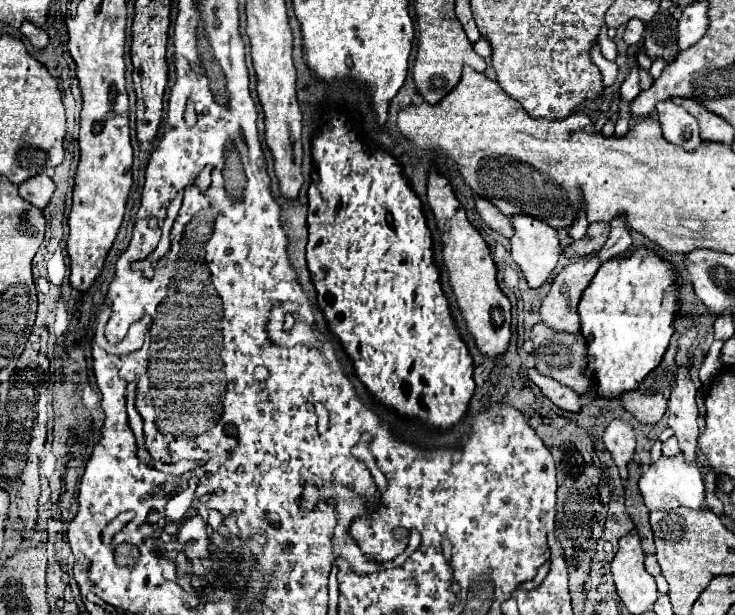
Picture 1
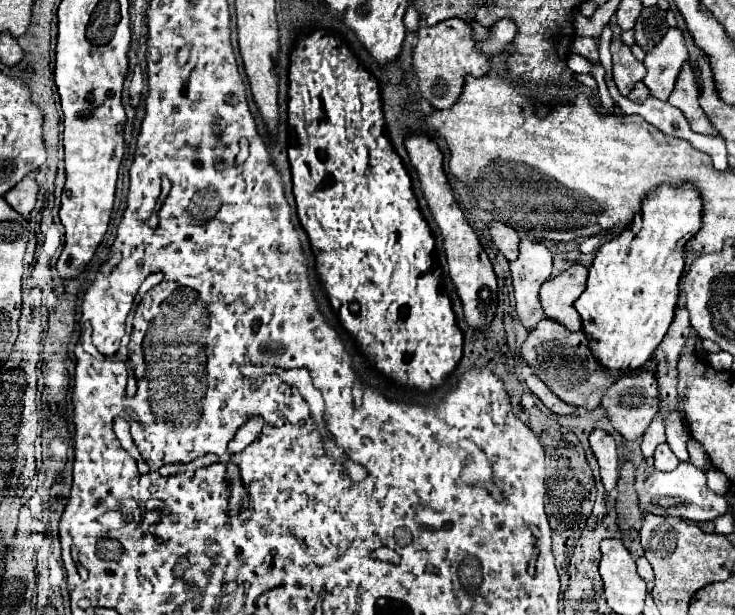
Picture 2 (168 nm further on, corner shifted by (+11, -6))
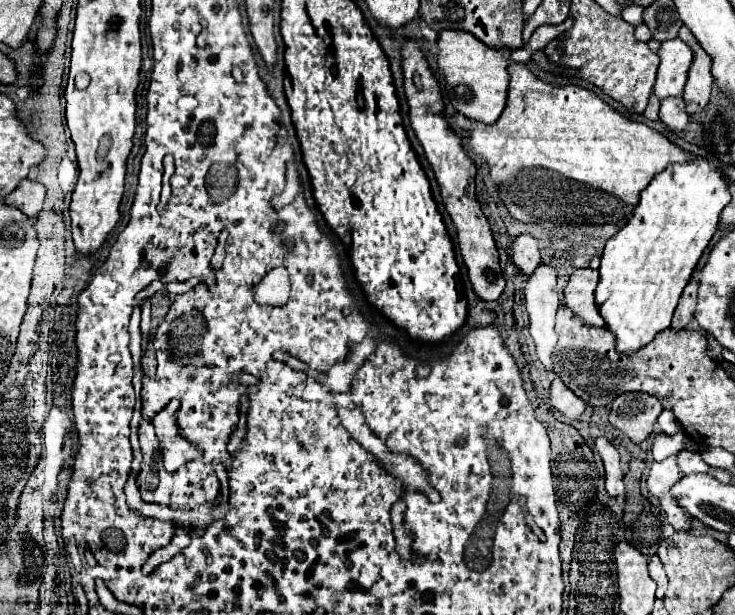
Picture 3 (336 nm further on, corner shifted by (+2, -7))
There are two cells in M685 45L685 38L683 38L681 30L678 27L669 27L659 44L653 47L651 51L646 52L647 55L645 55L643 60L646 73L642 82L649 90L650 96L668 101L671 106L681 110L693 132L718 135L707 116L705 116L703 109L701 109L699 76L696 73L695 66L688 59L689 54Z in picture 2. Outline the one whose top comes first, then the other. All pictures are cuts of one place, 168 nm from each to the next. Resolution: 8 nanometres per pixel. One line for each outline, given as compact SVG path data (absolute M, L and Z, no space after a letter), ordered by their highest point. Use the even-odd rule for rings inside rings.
M669 27L665 36L651 51L646 52L643 84L659 100L668 101L689 54L683 33L678 27Z
M687 59L678 74L674 90L668 98L669 104L681 110L691 130L698 134L718 135L700 106L699 76L695 66Z

